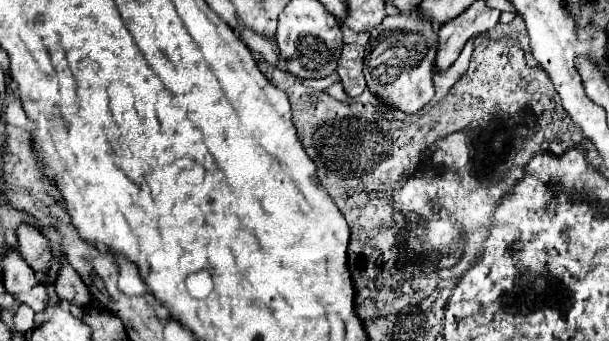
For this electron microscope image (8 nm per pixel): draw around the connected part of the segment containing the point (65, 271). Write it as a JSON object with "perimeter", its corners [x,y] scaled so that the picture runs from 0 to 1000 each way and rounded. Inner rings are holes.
{"perimeter":[[[100,751],[97,768],[100,768],[100,786],[97,786],[94,821],[90,821],[94,868],[110,880],[120,897],[136,903],[140,891],[146,891],[146,845],[133,827],[130,804],[117,786],[117,774],[110,768],[107,751]]]}

